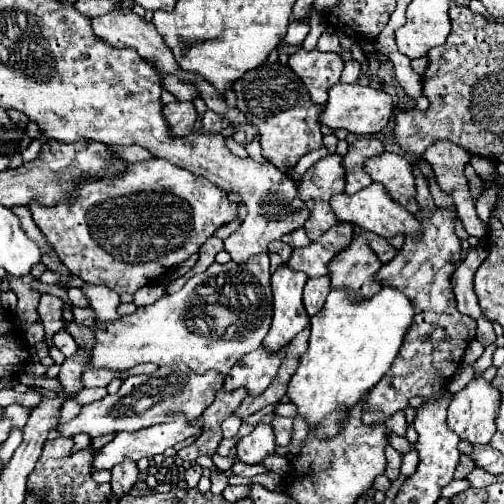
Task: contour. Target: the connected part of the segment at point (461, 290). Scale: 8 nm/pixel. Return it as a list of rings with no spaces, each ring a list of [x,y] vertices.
[[[483,243],[475,245],[473,247],[473,259],[463,261],[453,275],[453,289],[455,289],[459,311],[473,317],[473,319],[483,317],[483,311],[477,303],[477,295],[473,291],[473,275],[475,275],[475,269],[479,269],[479,265],[483,263],[485,257],[487,257],[485,245]]]

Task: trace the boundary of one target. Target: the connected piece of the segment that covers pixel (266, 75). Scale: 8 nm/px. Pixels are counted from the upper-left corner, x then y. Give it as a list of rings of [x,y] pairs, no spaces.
[[[265,63],[235,81],[233,91],[237,95],[237,109],[251,125],[257,127],[261,135],[263,157],[283,173],[287,173],[289,167],[295,167],[305,153],[323,147],[323,135],[319,131],[319,115],[323,107],[311,101],[307,87],[289,67],[281,63]]]

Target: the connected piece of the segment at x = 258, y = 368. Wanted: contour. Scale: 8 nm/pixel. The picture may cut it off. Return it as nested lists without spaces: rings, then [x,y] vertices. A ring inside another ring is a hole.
[[[259,347],[259,349],[255,349],[255,353],[247,353],[247,357],[241,357],[241,359],[235,363],[235,369],[231,369],[231,373],[227,375],[223,389],[229,393],[229,391],[235,391],[235,389],[239,389],[239,387],[245,387],[251,397],[261,395],[261,393],[271,385],[277,369],[279,369],[279,365],[281,365],[281,359],[285,357],[285,351],[287,351],[287,347],[285,347],[283,351],[279,351],[279,353],[275,353],[275,355],[267,355],[267,351],[265,351],[263,347]]]

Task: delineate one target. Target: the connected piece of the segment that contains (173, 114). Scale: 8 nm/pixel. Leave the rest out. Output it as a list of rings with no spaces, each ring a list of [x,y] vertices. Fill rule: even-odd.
[[[169,103],[163,107],[163,117],[169,131],[175,133],[175,137],[185,137],[193,129],[197,111],[193,103]]]

